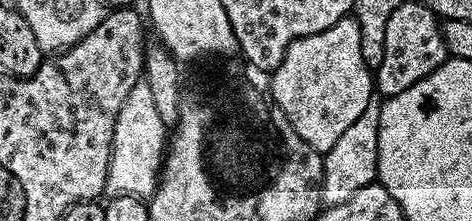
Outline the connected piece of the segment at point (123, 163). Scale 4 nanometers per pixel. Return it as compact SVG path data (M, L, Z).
M145 90L131 92L121 106L118 120L115 121L106 191L117 196L152 196L159 187L159 174L168 143L169 132L161 122L161 114L157 114L153 94Z

